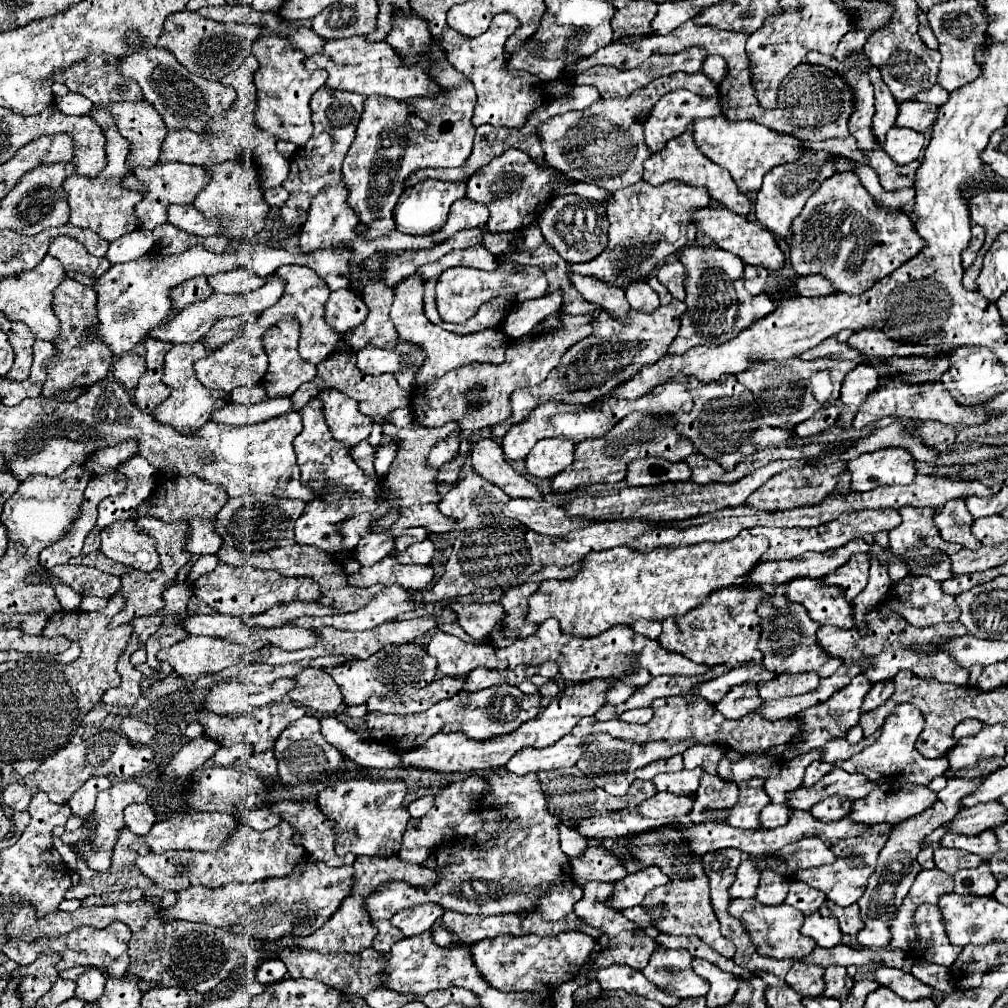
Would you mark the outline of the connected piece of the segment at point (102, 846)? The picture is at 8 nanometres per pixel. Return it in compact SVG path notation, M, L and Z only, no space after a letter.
M119 782L113 784L111 788L99 792L97 804L95 804L95 816L97 816L97 826L95 826L95 836L91 838L91 844L95 846L93 850L85 850L83 844L75 846L77 854L85 854L89 866L93 870L107 870L111 866L111 850L113 842L117 840L117 832L125 826L123 822L123 810L125 806L133 802L147 802L149 792L137 784L137 782Z

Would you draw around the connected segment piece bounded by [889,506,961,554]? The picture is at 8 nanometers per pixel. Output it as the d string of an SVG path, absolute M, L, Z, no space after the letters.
M905 506L901 512L901 524L889 532L889 546L893 552L901 554L913 546L931 546L947 554L955 554L961 546L945 542L933 524L933 508L913 508Z

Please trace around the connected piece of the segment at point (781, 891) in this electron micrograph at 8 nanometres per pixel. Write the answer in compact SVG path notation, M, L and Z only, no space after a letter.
M763 874L755 898L757 898L761 904L781 904L781 902L785 900L787 890L789 890L789 882L787 882L783 876Z

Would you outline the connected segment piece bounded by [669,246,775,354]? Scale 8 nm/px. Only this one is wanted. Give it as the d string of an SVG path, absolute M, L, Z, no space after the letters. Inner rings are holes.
M707 246L707 248L685 248L679 256L679 260L687 268L687 284L685 288L707 288L707 290L697 290L689 292L687 296L687 312L681 316L681 330L673 344L669 346L669 354L683 354L693 346L701 344L725 344L729 338L735 338L743 328L753 324L755 320L771 314L775 310L773 300L769 294L759 294L753 296L743 288L743 262L741 258L717 248L717 246ZM709 288L715 288L709 290ZM705 300L705 304L697 304Z

